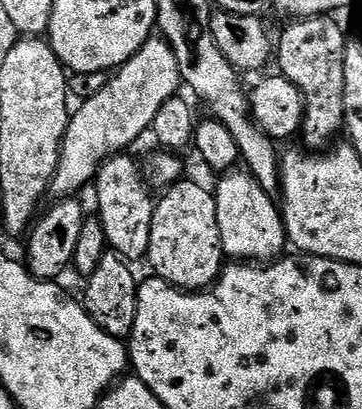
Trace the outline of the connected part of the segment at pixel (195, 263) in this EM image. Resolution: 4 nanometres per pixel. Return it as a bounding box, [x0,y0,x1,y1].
[147,182,227,291]

